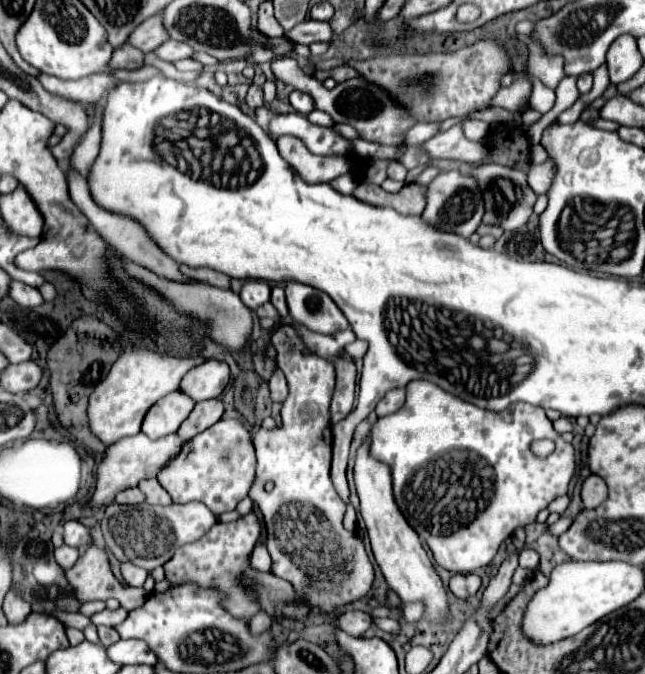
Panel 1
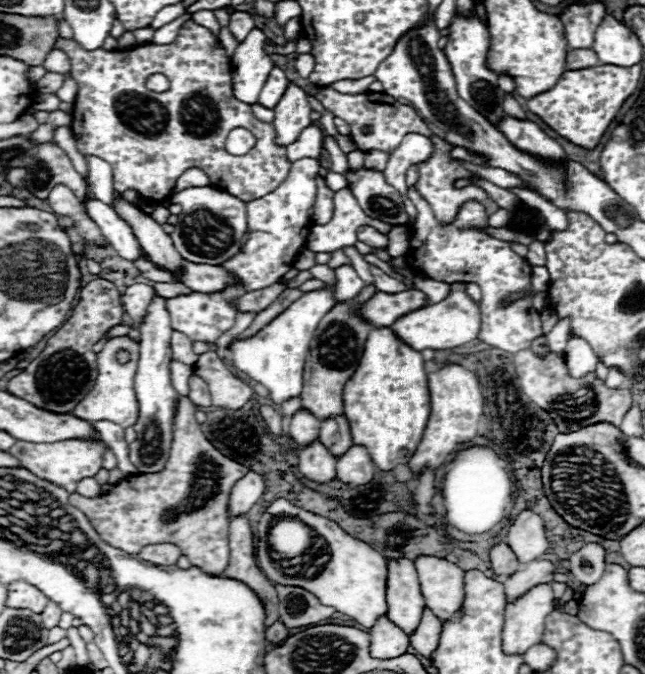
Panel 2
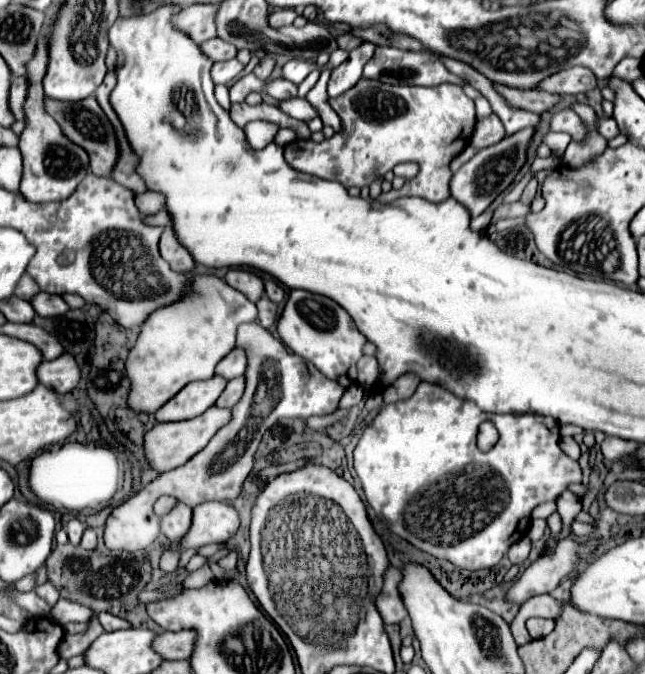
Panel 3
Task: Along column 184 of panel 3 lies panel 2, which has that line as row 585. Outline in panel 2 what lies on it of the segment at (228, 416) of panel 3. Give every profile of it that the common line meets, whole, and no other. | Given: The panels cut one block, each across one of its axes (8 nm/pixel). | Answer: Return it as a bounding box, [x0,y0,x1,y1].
[414,556,464,622]

